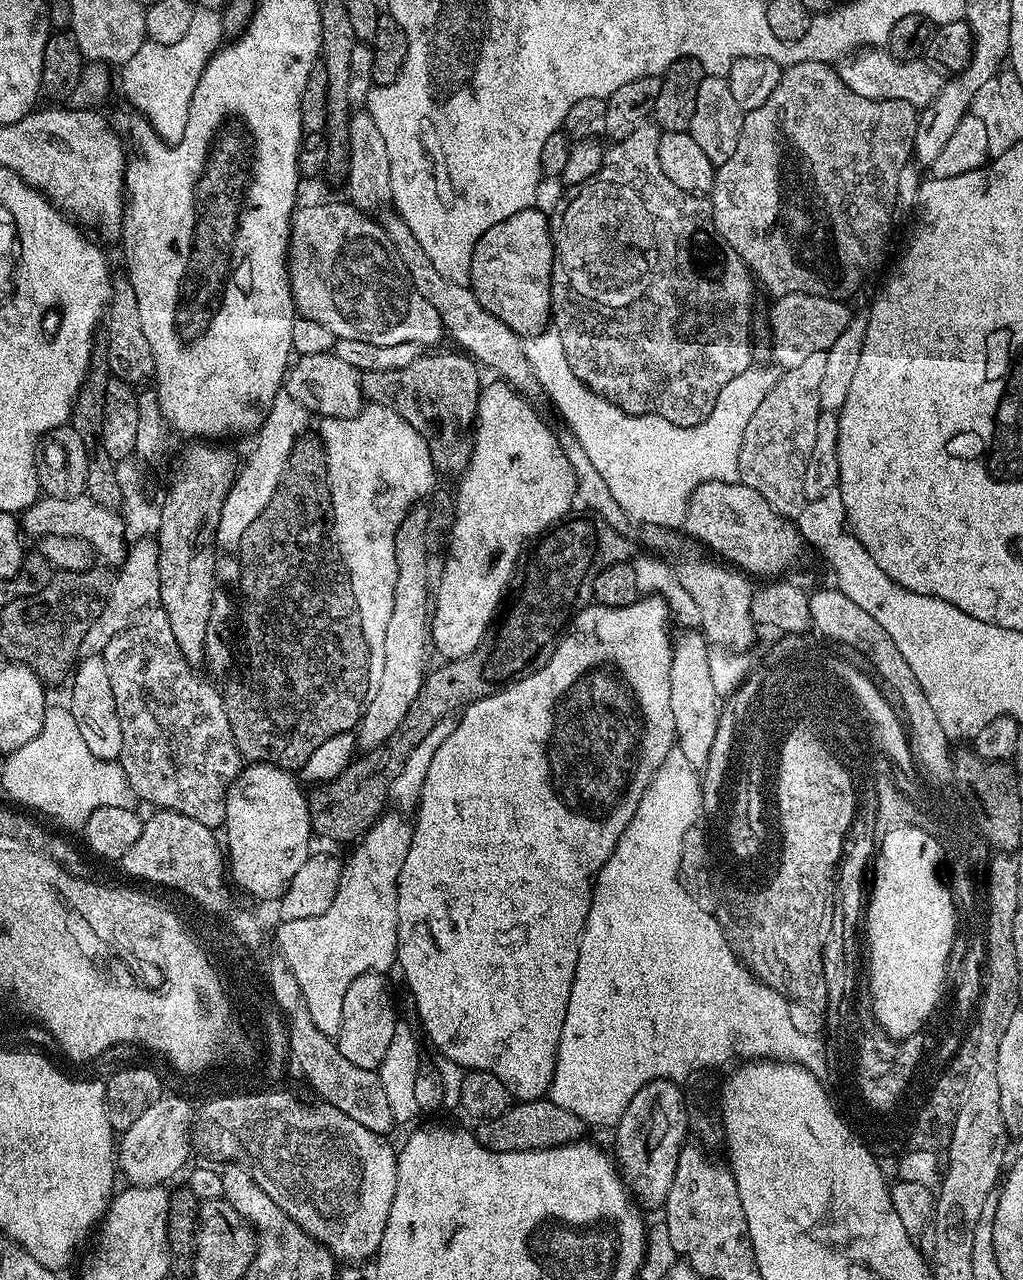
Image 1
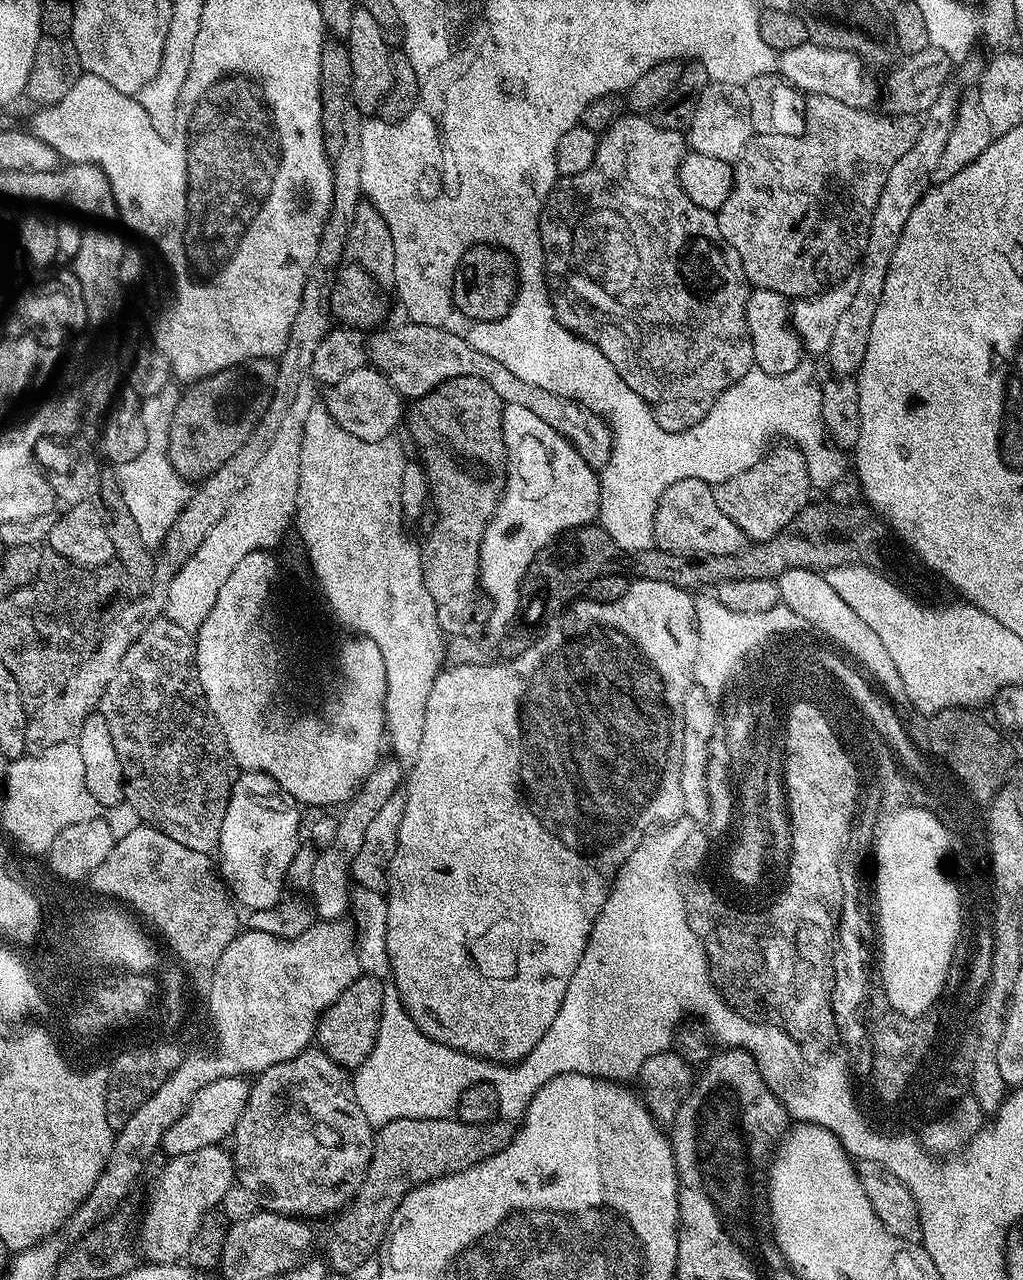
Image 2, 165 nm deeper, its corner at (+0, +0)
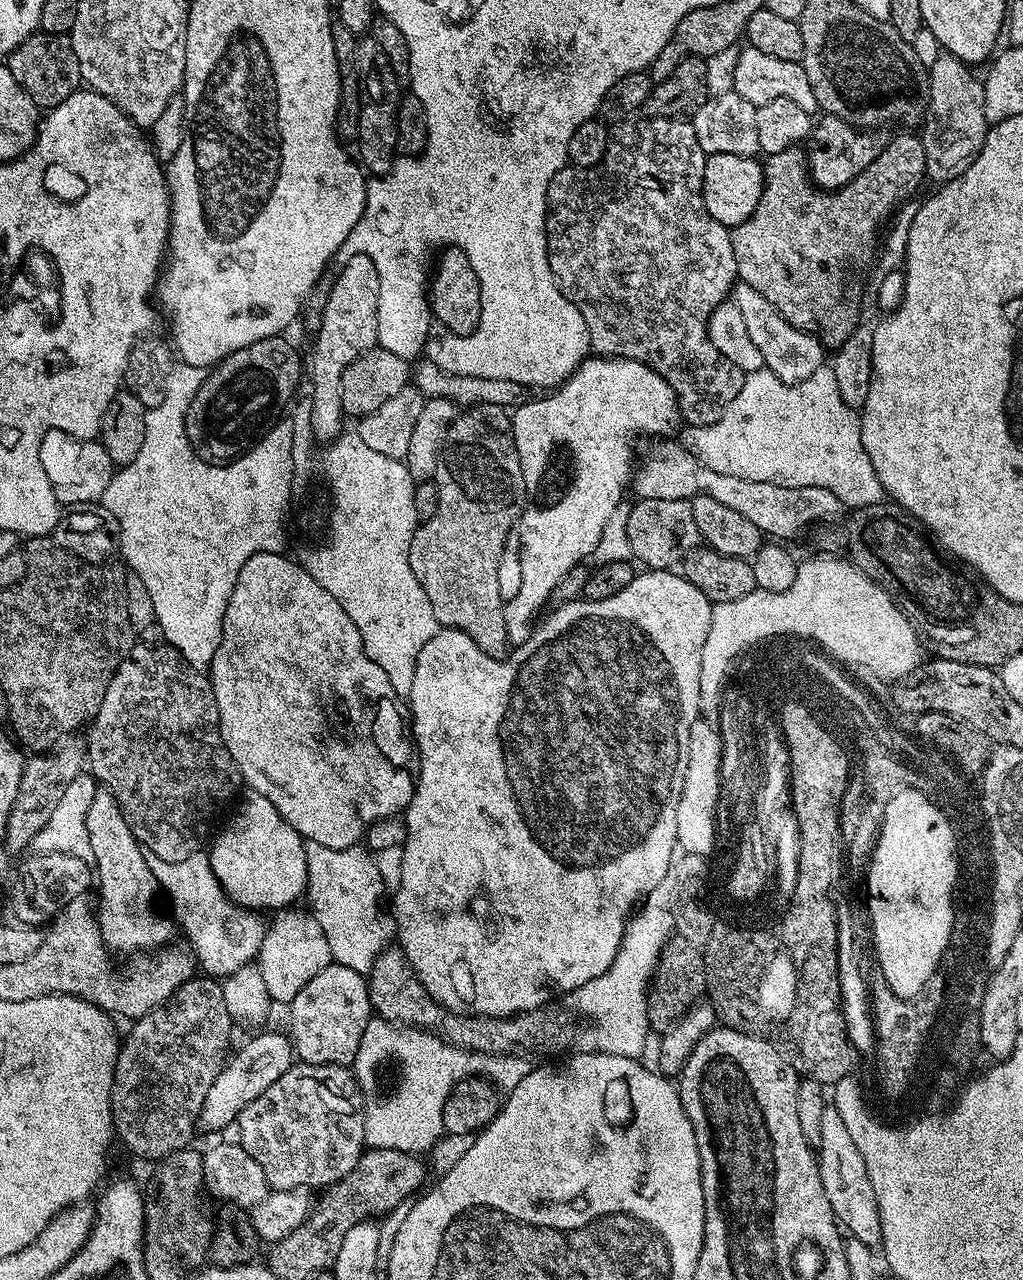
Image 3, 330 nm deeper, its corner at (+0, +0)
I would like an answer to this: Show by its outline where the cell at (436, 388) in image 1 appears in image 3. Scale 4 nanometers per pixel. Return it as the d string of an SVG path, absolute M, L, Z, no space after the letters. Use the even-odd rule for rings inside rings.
M473 404L461 411L444 433L434 481L438 490L438 510L416 529L408 551L410 570L414 578L418 578L422 590L426 590L426 598L430 598L440 628L462 630L474 640L474 646L478 646L482 654L504 660L510 651L510 637L504 617L506 592L500 589L500 560L496 557L496 548L507 546L508 535L511 532L513 535L526 507L524 468L518 458L509 409L499 408L497 404Z

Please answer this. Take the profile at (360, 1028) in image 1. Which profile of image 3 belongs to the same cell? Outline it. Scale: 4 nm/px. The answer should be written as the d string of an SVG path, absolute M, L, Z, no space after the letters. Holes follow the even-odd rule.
M333 961L319 971L289 1001L290 1039L295 1055L305 1064L350 1066L374 1009L367 977L354 968Z

